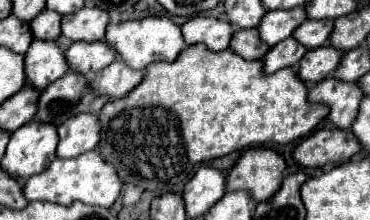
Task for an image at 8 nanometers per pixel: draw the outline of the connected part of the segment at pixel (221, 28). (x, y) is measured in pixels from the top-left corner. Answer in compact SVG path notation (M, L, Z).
M211 16L191 18L189 22L181 26L181 30L183 30L183 38L187 44L205 44L213 52L229 48L231 36L235 32L233 24L229 24L227 20L211 18Z

